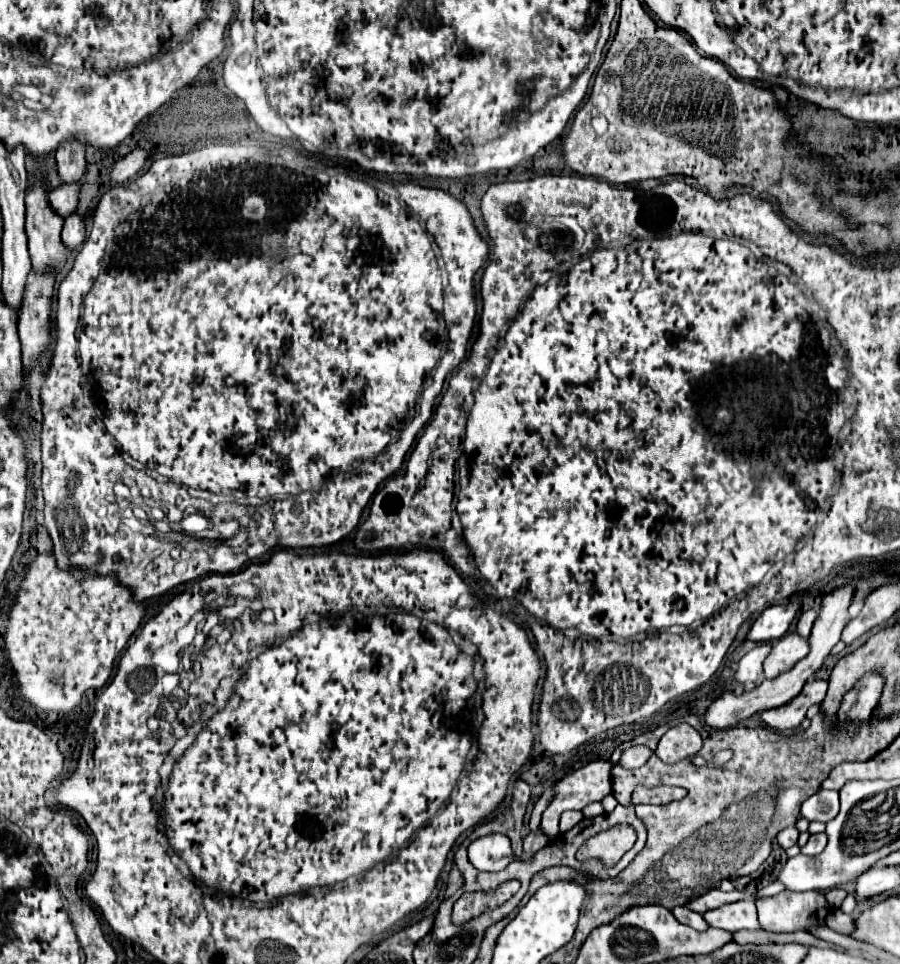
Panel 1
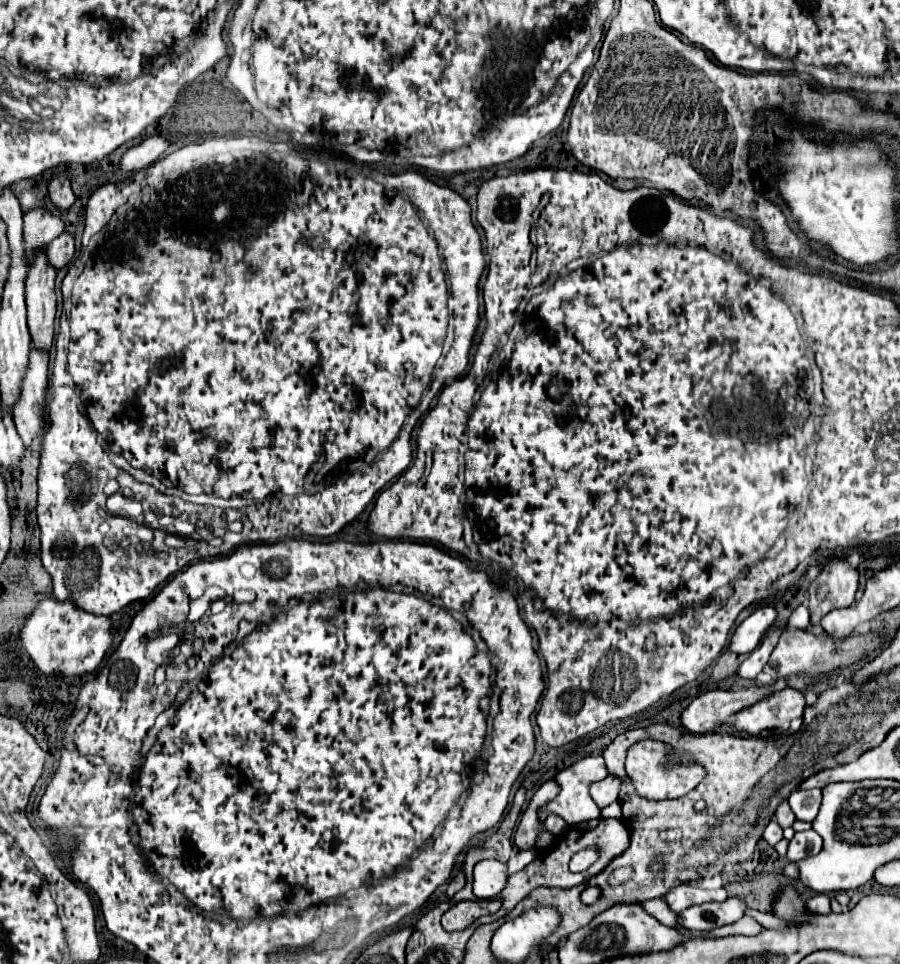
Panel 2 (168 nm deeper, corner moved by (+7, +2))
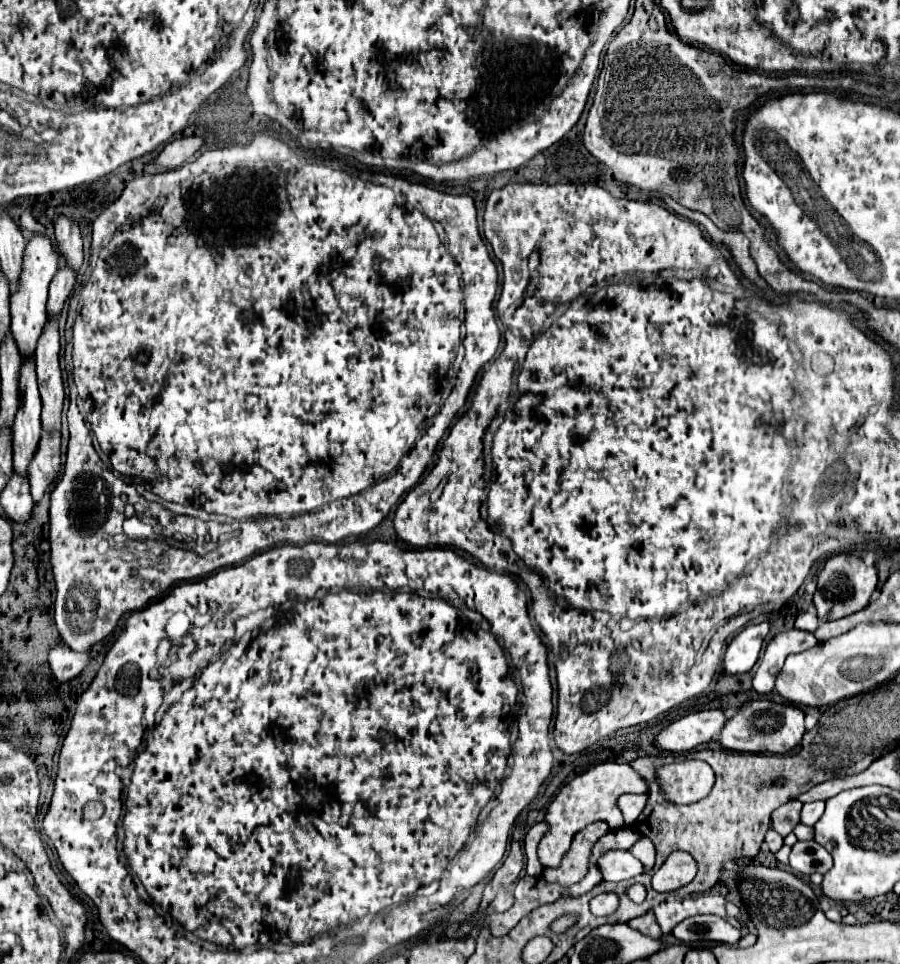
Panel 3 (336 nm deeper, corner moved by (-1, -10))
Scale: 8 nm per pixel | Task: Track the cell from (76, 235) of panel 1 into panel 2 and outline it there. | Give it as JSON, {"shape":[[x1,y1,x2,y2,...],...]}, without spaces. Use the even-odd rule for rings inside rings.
{"shape":[[62,232,56,240,48,244,48,262,52,262,56,270,62,270,72,258,74,258,74,236]]}

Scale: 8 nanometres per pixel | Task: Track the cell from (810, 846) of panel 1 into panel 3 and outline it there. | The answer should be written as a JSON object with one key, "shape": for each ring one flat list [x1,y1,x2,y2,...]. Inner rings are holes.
{"shape":[[796,842,790,852,790,866,800,874,826,874,832,868,832,856,818,842]]}

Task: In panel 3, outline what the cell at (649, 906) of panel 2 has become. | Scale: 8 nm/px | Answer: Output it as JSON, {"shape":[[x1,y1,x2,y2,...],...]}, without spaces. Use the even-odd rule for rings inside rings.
{"shape":[[646,912,644,916,638,916,634,920,628,920,626,922,630,928,642,932,644,936,650,936,650,938,662,938,662,932,660,932,660,926,656,924,656,918,652,916,652,912]]}

